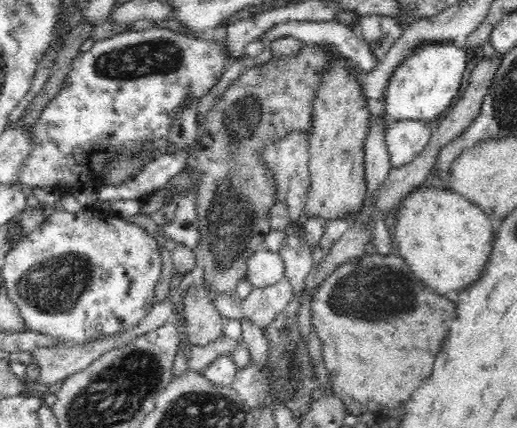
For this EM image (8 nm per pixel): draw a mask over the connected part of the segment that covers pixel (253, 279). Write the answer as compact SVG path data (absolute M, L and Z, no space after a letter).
M257 249L247 261L246 277L253 288L268 287L285 278L285 263L279 252Z

